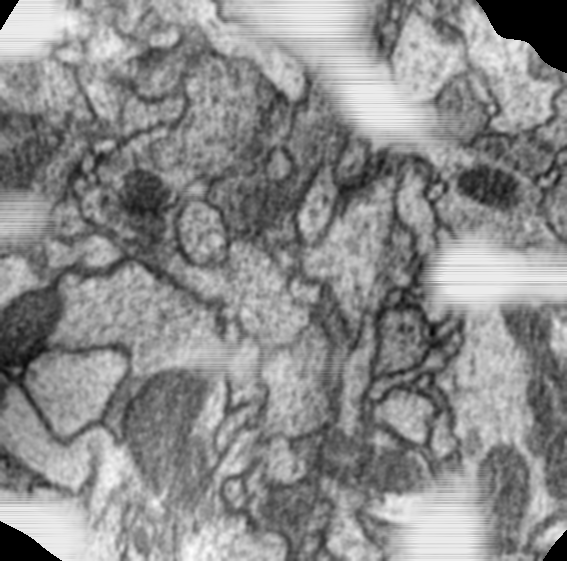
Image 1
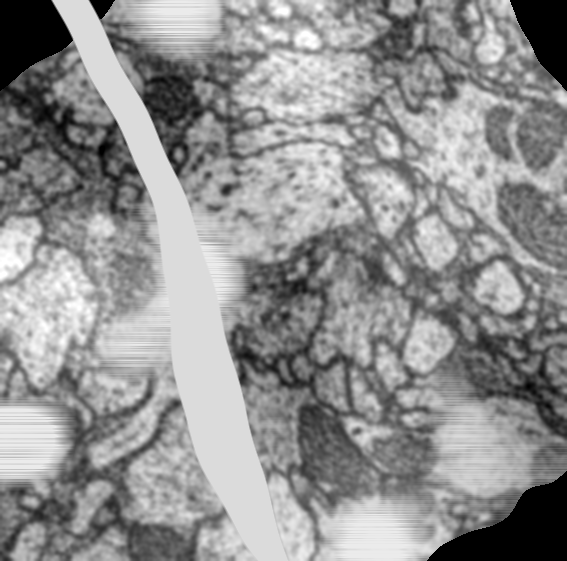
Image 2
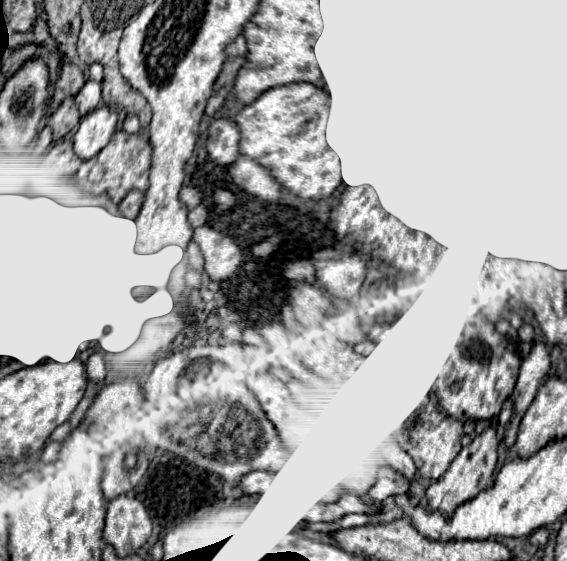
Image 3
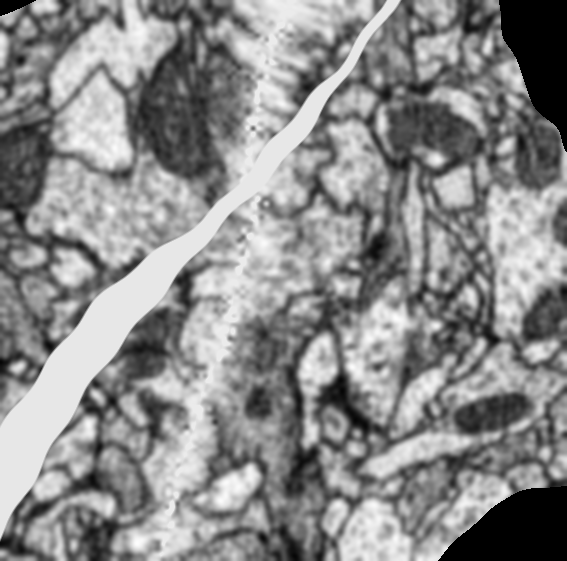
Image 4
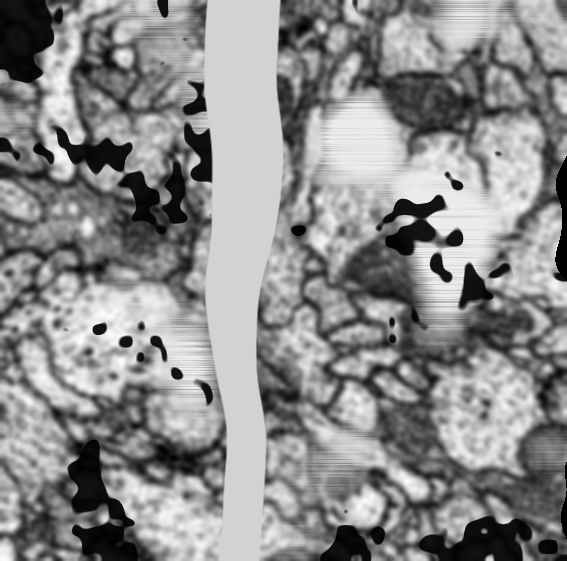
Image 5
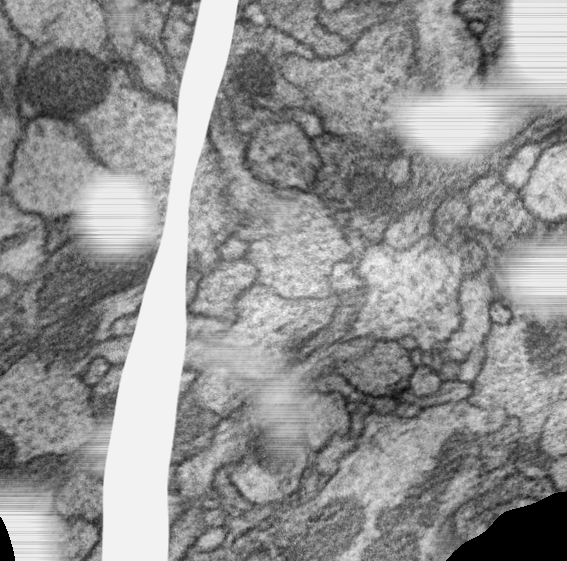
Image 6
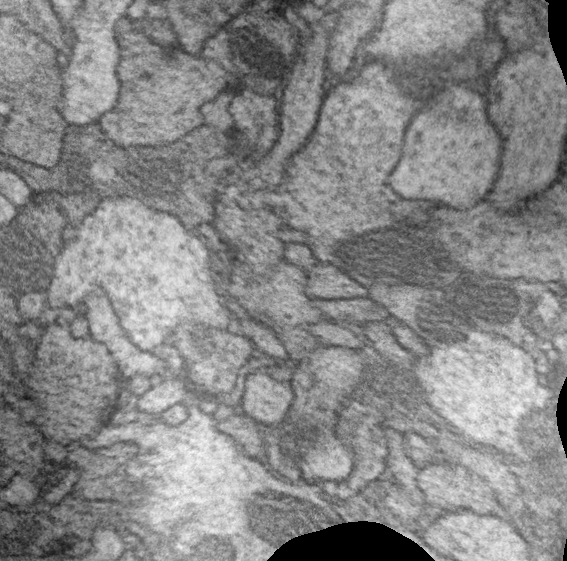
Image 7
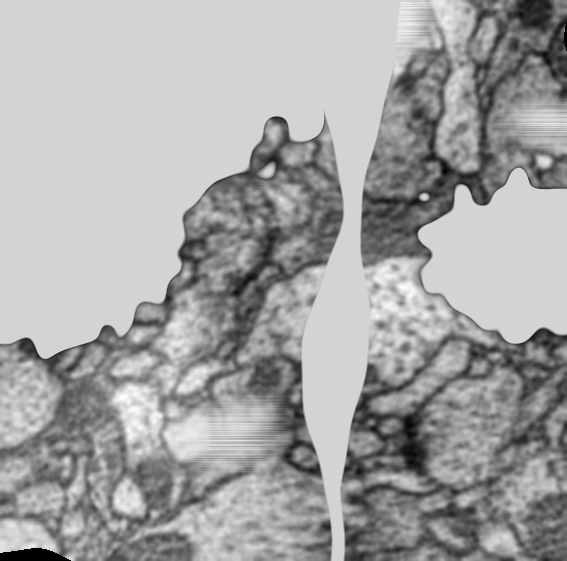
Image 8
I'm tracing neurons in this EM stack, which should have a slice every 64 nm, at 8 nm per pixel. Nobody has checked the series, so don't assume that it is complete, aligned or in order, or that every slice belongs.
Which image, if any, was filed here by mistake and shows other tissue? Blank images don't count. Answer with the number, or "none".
3

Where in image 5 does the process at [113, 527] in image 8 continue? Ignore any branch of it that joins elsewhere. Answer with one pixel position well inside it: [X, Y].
[399, 503]

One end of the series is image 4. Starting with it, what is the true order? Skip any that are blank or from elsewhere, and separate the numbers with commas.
4, 1, 6, 5, 2, 7, 8

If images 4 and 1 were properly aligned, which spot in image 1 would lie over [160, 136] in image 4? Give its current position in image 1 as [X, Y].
[148, 397]

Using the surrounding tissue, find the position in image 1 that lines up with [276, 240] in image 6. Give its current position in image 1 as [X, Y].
[246, 299]

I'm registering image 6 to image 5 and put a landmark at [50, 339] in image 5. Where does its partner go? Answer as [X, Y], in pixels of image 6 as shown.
[456, 283]

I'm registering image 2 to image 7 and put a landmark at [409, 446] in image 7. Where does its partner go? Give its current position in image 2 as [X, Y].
[522, 358]

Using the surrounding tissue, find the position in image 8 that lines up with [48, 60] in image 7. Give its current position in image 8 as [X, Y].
[497, 100]

